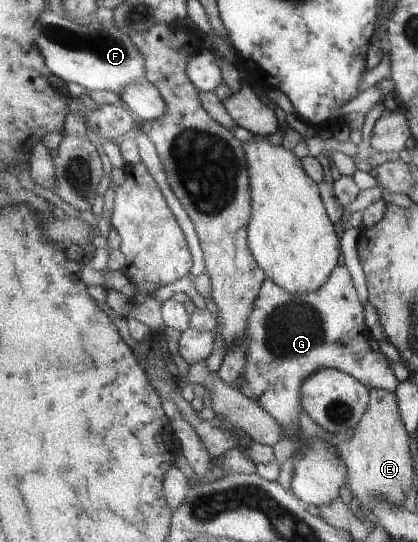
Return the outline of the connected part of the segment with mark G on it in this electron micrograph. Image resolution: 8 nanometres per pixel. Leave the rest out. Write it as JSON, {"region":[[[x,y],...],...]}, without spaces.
{"region":[[[336,265],[329,273],[328,280],[316,291],[305,294],[291,294],[271,279],[265,279],[260,297],[256,300],[248,327],[237,345],[245,347],[245,367],[242,373],[244,384],[240,393],[271,413],[272,417],[295,438],[298,433],[298,417],[301,413],[301,388],[307,377],[319,369],[340,370],[343,374],[360,382],[368,391],[379,389],[392,393],[398,387],[397,379],[391,370],[391,363],[374,345],[366,327],[362,304],[359,302],[349,273],[343,265]]]}

